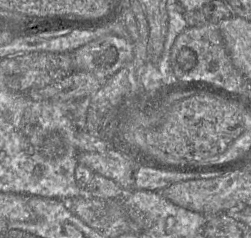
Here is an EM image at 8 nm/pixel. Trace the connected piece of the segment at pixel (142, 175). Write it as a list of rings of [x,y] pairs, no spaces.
[[[136,166],[134,189],[161,191],[165,187],[187,180],[211,179],[223,175],[221,172],[176,172],[151,167]]]

